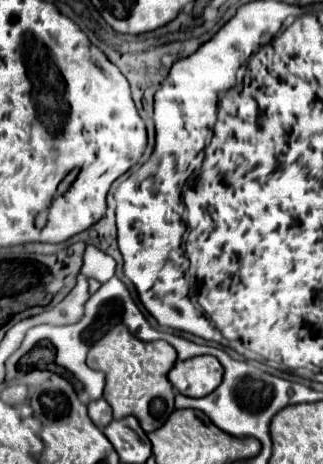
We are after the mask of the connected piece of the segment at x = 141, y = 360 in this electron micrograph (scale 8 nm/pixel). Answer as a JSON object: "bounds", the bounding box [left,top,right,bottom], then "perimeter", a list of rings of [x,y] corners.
{"bounds":[87,324,177,432],"perimeter":[[[117,324],[99,342],[95,342],[87,354],[87,366],[103,370],[107,376],[105,400],[113,408],[113,418],[135,416],[145,432],[159,428],[167,416],[171,416],[175,390],[167,378],[167,372],[177,362],[177,352],[165,340],[143,342],[137,340],[125,324]]]}

